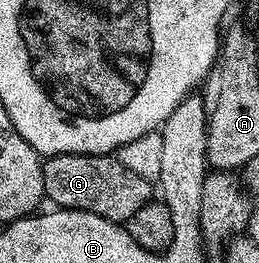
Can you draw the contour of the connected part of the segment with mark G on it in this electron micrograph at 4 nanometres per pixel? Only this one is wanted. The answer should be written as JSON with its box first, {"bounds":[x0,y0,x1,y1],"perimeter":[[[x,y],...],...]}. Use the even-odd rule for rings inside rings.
{"bounds":[43,154,153,224],"perimeter":[[[53,154],[43,159],[44,196],[53,207],[62,210],[85,210],[117,224],[126,224],[142,204],[153,201],[153,183],[137,176],[120,163],[119,157],[107,154]]]}

